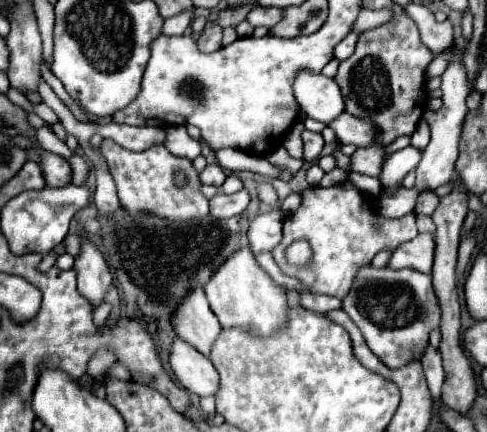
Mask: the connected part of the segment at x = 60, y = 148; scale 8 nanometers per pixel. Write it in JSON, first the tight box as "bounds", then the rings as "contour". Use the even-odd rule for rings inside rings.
{"bounds":[38,127,76,159],"contour":[[[42,127],[42,129],[38,129],[38,135],[40,135],[40,141],[44,143],[44,149],[56,151],[56,153],[58,153],[60,157],[64,157],[64,159],[72,159],[72,157],[76,155],[76,151],[70,151],[70,149],[66,147],[66,143],[60,141],[50,129]]]}

